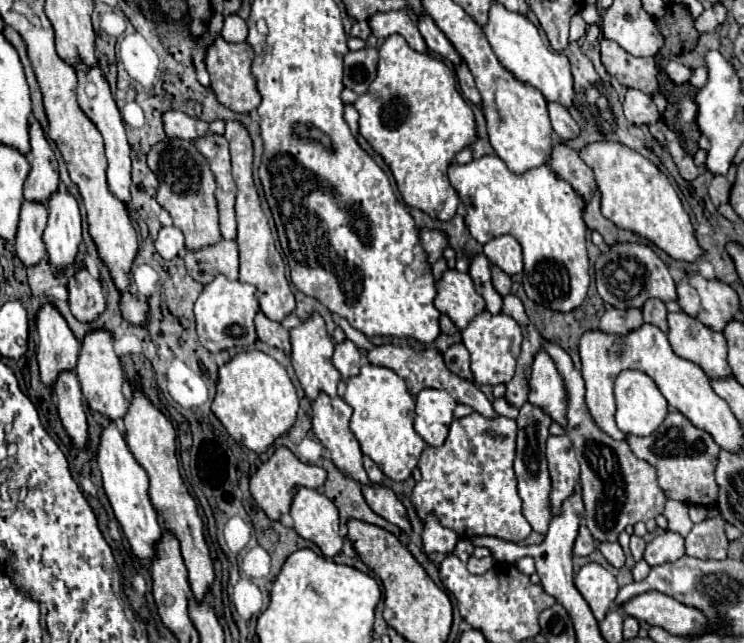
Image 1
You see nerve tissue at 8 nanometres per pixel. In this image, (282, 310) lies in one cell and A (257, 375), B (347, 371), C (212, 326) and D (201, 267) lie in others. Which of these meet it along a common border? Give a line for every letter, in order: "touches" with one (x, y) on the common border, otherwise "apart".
A: apart
B: apart
C: touches (254, 292)
D: touches (238, 258)

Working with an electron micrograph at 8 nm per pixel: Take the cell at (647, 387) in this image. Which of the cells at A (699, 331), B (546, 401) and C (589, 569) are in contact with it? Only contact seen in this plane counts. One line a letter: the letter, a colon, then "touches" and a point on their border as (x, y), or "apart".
A: apart
B: apart
C: apart

